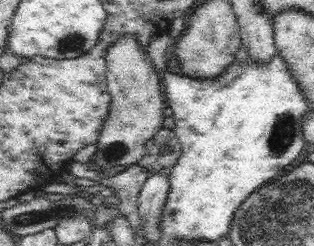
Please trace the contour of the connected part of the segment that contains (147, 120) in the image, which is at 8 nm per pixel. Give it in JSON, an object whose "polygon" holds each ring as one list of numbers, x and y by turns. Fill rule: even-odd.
{"polygon":[[122,36,109,46,104,54,107,64,107,88,111,95,110,112,102,124,100,138,91,164,101,177,108,177,107,170,113,166,137,163,145,153,145,144,162,128,164,122,165,95,160,92,160,80,148,52,138,45,134,37]]}

